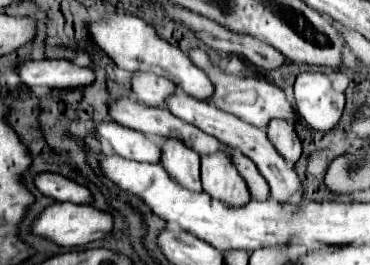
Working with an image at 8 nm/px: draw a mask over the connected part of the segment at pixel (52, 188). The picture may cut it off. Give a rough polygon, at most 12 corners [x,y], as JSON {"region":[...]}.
{"region":[[40,172],[34,186],[58,202],[88,204],[90,192],[60,174]]}

